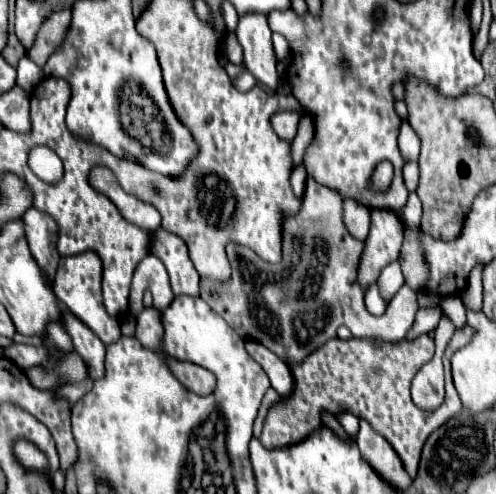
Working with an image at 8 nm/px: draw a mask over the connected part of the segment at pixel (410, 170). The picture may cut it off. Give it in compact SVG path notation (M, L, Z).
M406 162L404 164L404 170L402 170L402 176L404 176L404 184L410 192L416 190L418 186L418 164L416 162Z

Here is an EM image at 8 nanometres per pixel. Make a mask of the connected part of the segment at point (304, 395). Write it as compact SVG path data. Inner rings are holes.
M462 326L449 341L443 356L446 400L440 408L432 412L416 408L410 398L410 382L416 370L434 354L434 340L428 334L422 334L414 340L402 338L398 342L380 342L380 338L328 340L324 346L308 354L302 362L290 364L296 380L294 392L288 398L276 402L276 406L269 410L260 436L262 444L266 448L296 444L320 426L320 410L328 410L332 414L348 410L368 420L378 434L384 434L384 438L394 446L394 450L402 458L406 472L414 478L420 466L420 450L424 448L428 434L432 434L432 430L438 430L444 422L448 422L448 418L454 418L462 410L462 402L456 394L450 376L450 358L454 350L472 340L472 334L472 326Z

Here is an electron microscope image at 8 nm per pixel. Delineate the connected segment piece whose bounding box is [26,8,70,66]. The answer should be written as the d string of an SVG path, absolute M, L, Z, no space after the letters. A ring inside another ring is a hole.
M70 8L58 10L52 16L48 16L40 26L40 34L36 34L36 42L32 50L28 50L26 56L32 58L38 66L44 66L48 56L54 52L54 46L62 42L68 24L70 24Z

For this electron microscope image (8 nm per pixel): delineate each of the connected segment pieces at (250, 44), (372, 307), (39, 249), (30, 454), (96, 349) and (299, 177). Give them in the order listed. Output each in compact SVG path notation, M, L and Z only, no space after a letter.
M244 14L240 16L236 36L244 48L244 64L248 72L268 86L276 90L278 84L277 61L272 45L272 31L264 14Z
M372 284L370 290L366 292L366 308L368 312L372 312L374 316L380 316L386 312L388 302L384 302L384 298L380 298L380 288L378 284Z
M36 208L28 210L28 214L22 216L22 222L24 222L24 232L28 238L32 256L42 266L42 270L52 278L60 260L56 250L56 238L58 238L56 222L48 214Z
M18 440L18 442L14 444L14 454L16 454L16 458L20 460L20 464L22 464L24 468L28 468L28 470L46 472L46 468L48 468L44 454L42 454L34 444L30 444L30 442L26 442L26 440Z
M64 312L62 324L64 324L66 332L72 336L74 350L86 362L88 376L92 380L104 378L104 354L106 354L106 346L100 342L100 338L82 320L78 320L70 312Z
M300 162L292 172L292 190L298 198L302 198L304 184L306 184L306 166L304 166L304 162Z

